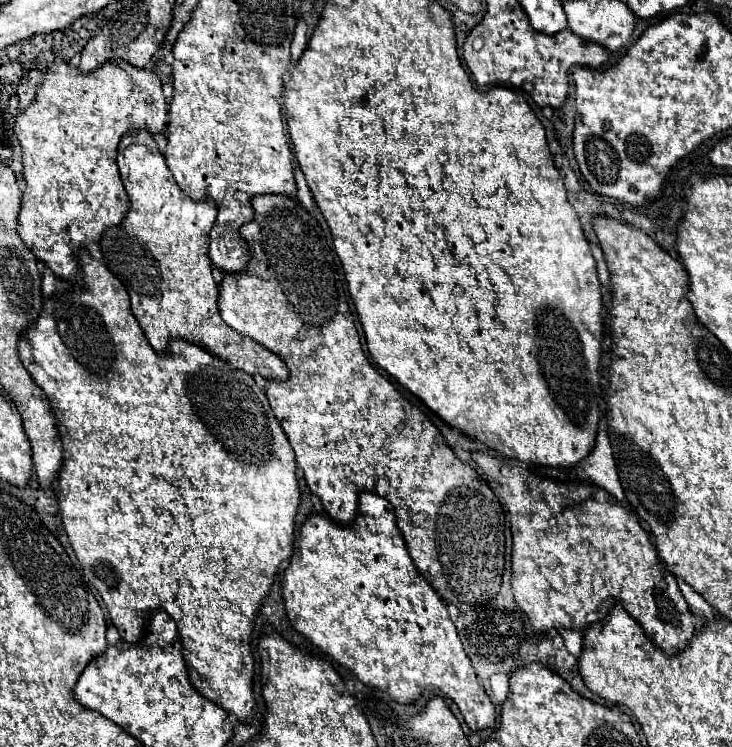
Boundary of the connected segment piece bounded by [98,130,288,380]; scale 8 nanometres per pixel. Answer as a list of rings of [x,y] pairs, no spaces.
[[[130,130],[120,146],[116,156],[122,184],[130,198],[130,208],[124,216],[124,222],[118,226],[106,230],[100,238],[100,250],[104,256],[104,262],[108,270],[122,280],[130,294],[132,312],[138,320],[140,328],[144,330],[148,342],[154,350],[166,350],[170,336],[180,336],[196,346],[206,348],[210,354],[220,356],[222,360],[230,362],[234,368],[244,370],[252,376],[262,376],[266,380],[286,380],[288,368],[286,364],[272,354],[268,348],[258,344],[256,340],[242,336],[234,328],[230,328],[220,312],[218,312],[218,284],[212,278],[212,264],[208,258],[208,236],[212,230],[212,224],[216,220],[216,204],[212,200],[192,200],[188,198],[180,186],[174,182],[172,172],[168,170],[164,156],[160,154],[154,138],[146,130]]]

